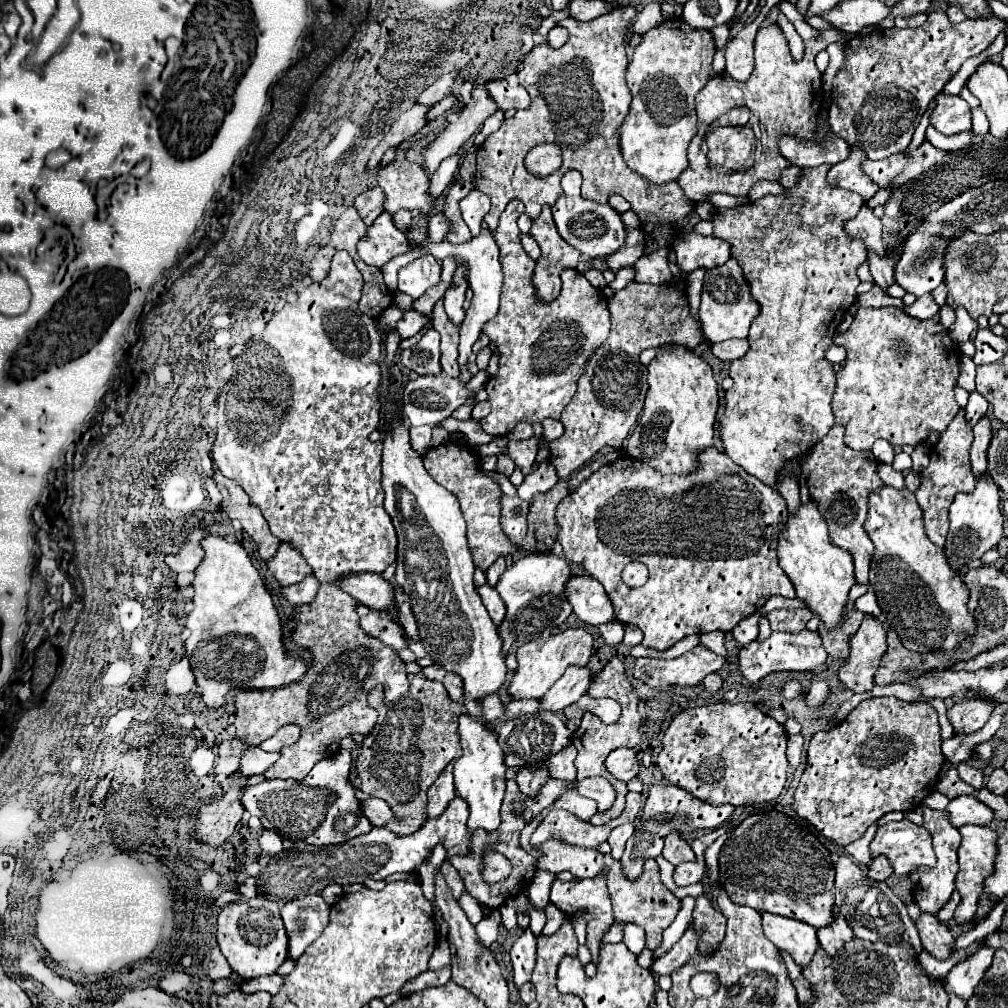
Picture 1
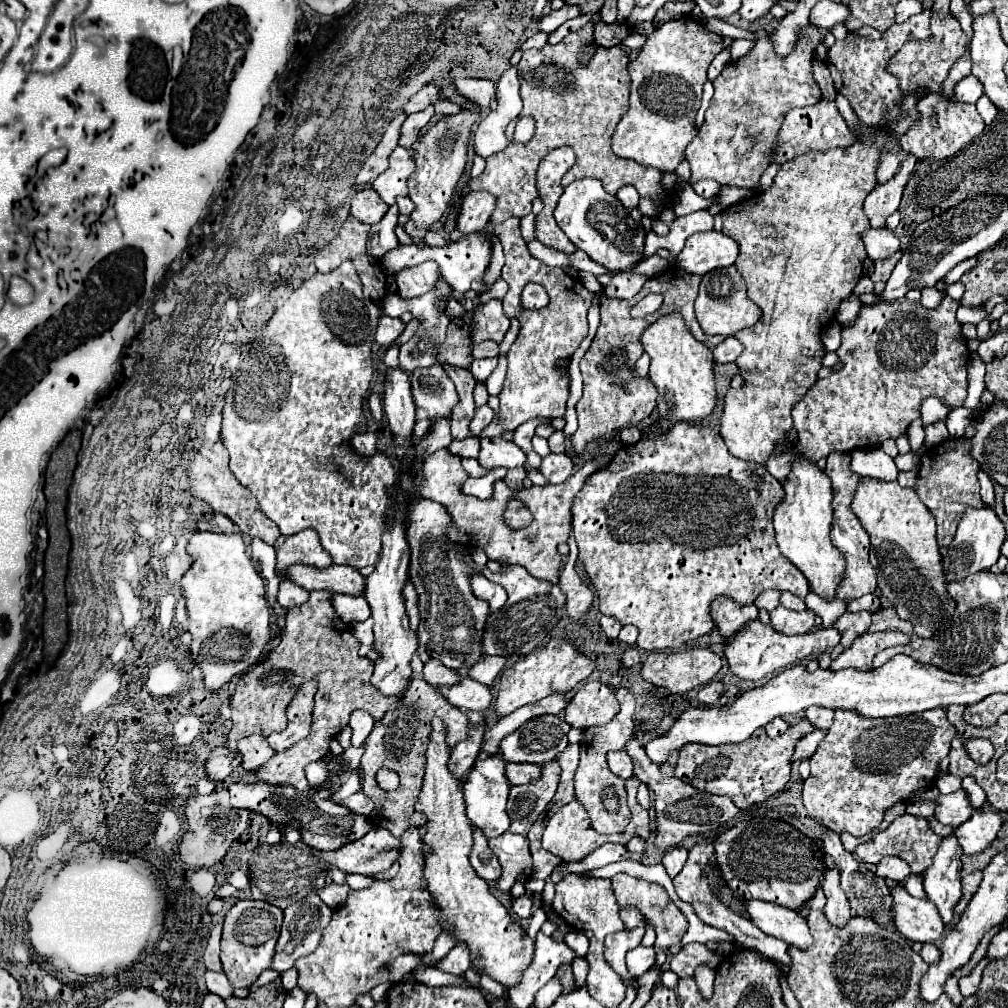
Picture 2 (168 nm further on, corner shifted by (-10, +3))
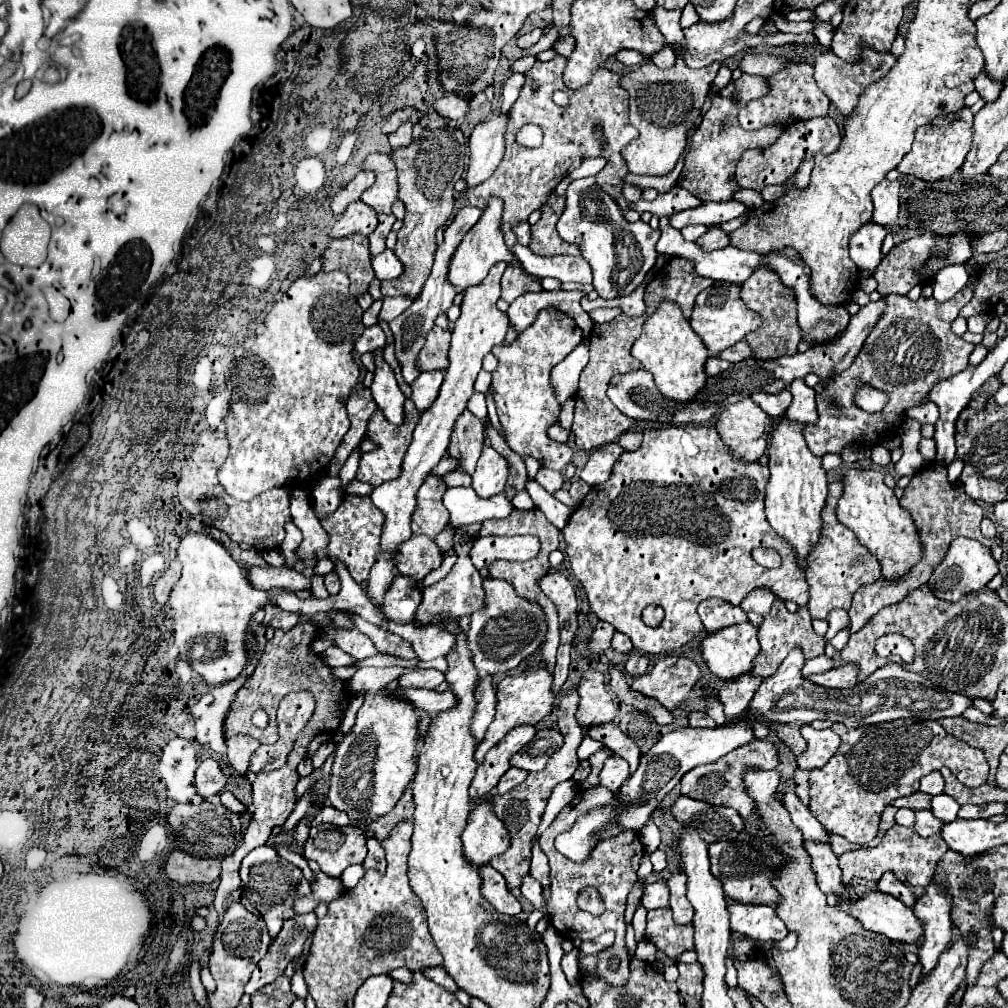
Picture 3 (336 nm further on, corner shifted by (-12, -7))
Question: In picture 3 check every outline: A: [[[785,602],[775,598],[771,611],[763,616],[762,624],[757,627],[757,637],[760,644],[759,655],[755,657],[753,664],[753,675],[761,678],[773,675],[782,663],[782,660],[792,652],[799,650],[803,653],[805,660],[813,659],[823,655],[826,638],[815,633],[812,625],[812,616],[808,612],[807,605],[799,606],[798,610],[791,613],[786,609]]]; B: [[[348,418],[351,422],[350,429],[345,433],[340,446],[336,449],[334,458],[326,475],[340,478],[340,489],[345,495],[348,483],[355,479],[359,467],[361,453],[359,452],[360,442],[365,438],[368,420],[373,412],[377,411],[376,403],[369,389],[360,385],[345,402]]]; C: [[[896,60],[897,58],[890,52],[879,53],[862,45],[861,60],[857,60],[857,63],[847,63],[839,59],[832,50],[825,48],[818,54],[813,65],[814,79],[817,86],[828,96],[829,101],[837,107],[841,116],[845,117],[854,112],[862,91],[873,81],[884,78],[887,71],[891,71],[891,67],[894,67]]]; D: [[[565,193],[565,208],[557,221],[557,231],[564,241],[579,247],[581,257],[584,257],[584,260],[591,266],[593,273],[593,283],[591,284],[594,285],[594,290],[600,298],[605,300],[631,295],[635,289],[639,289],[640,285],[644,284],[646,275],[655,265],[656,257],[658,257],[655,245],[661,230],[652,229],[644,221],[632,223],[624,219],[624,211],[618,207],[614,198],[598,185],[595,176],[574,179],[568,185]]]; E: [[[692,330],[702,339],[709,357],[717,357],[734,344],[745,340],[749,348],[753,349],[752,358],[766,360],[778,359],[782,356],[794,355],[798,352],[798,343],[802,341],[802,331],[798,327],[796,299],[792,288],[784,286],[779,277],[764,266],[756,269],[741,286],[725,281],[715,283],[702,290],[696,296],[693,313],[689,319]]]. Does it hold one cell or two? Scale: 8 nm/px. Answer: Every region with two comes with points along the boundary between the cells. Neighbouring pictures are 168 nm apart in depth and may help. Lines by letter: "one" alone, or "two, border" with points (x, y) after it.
A: one
B: two, border (357, 448), (339, 468), (338, 476)
C: one
D: one
E: two, border (741, 286), (742, 301), (760, 320), (758, 328), (752, 330), (745, 339)

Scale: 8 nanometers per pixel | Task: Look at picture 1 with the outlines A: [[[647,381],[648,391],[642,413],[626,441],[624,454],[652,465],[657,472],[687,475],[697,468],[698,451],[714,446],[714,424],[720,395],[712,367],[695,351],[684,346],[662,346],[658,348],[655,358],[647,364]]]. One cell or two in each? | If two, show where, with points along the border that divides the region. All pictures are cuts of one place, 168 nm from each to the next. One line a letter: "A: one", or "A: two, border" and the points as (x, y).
A: one

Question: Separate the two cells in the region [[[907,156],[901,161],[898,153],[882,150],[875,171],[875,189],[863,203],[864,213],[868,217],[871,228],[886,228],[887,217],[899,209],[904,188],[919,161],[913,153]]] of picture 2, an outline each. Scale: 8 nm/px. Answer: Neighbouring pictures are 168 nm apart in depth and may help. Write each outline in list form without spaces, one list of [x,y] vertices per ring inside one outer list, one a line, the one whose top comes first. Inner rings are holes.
[[[882,150],[875,171],[876,186],[884,185],[884,183],[890,181],[894,174],[899,171],[900,166],[901,160],[898,153]]]
[[[909,153],[907,156],[904,161],[901,161],[899,171],[894,174],[894,177],[884,185],[875,186],[875,189],[866,197],[863,209],[871,228],[886,228],[887,217],[899,209],[898,205],[901,205],[904,188],[919,161],[913,153]]]

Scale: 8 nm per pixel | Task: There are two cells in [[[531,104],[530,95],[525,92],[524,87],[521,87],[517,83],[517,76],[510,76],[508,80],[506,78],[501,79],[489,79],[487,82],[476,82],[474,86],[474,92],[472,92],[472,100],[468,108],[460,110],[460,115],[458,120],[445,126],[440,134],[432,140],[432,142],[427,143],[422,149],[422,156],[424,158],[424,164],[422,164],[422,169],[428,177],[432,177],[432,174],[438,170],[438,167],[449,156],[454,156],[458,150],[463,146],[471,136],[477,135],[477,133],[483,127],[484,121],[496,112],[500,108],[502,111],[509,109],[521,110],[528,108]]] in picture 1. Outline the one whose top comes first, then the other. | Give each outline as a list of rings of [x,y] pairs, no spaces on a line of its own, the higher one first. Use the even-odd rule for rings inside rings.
[[[516,75],[510,76],[508,80],[506,78],[489,79],[483,82],[483,85],[490,99],[496,103],[497,109],[500,108],[502,111],[521,110],[531,104],[530,95],[517,83]]]
[[[476,82],[468,108],[461,109],[458,120],[445,126],[432,142],[423,147],[423,172],[432,177],[442,161],[459,152],[463,144],[471,136],[477,135],[484,121],[496,110],[496,103],[486,93],[483,82]]]

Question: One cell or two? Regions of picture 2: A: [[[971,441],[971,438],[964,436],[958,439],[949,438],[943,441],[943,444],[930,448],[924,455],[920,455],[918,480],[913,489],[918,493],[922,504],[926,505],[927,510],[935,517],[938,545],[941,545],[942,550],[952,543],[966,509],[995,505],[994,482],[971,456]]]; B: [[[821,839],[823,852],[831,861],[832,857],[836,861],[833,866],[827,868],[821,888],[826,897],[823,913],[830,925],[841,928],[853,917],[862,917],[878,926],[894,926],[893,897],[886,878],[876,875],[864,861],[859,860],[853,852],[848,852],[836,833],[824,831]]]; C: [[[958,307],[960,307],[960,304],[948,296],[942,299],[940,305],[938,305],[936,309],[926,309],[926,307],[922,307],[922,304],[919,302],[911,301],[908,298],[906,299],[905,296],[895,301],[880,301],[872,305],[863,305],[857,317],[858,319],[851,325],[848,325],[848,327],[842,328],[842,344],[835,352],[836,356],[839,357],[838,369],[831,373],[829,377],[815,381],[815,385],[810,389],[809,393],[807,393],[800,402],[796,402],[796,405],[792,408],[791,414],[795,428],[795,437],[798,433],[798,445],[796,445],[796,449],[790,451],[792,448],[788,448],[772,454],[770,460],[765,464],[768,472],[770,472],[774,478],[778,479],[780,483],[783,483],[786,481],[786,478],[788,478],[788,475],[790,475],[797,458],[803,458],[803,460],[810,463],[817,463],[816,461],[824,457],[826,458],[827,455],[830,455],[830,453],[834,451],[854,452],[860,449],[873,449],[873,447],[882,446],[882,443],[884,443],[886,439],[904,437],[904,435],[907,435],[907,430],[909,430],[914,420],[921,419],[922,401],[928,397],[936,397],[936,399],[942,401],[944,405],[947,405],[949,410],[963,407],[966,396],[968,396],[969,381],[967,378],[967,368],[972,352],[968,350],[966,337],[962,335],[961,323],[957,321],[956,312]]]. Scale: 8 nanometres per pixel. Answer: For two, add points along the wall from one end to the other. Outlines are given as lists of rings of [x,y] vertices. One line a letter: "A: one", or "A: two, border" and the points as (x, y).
A: two, border (979, 467), (976, 476), (980, 487), (979, 495), (983, 504)
B: two, border (833, 866), (839, 872), (839, 887), (849, 903), (853, 916)
C: one

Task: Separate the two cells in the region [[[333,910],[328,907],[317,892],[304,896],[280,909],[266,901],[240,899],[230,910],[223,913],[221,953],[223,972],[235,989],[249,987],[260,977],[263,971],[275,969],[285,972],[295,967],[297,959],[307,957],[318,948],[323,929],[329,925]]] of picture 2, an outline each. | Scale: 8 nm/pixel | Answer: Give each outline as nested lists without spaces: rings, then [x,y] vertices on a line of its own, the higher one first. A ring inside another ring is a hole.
[[[312,892],[304,896],[300,901],[296,901],[283,909],[284,919],[282,929],[279,930],[279,939],[275,946],[274,960],[271,962],[271,968],[279,972],[285,972],[295,967],[297,959],[307,957],[314,953],[318,948],[319,941],[322,939],[323,929],[329,925],[333,910],[328,907],[317,892]]]
[[[240,899],[230,910],[223,913],[221,953],[223,972],[232,982],[235,989],[249,987],[260,977],[263,971],[271,969],[274,960],[275,946],[279,939],[284,919],[283,909],[266,901]]]

